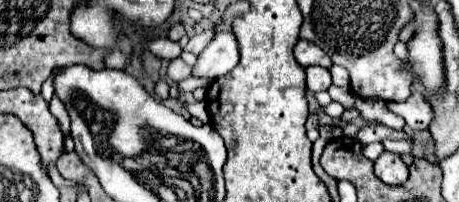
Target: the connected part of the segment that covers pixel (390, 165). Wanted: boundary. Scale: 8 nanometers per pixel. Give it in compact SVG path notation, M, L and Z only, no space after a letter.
M383 151L375 161L375 175L387 185L401 185L409 177L409 171L401 155Z

